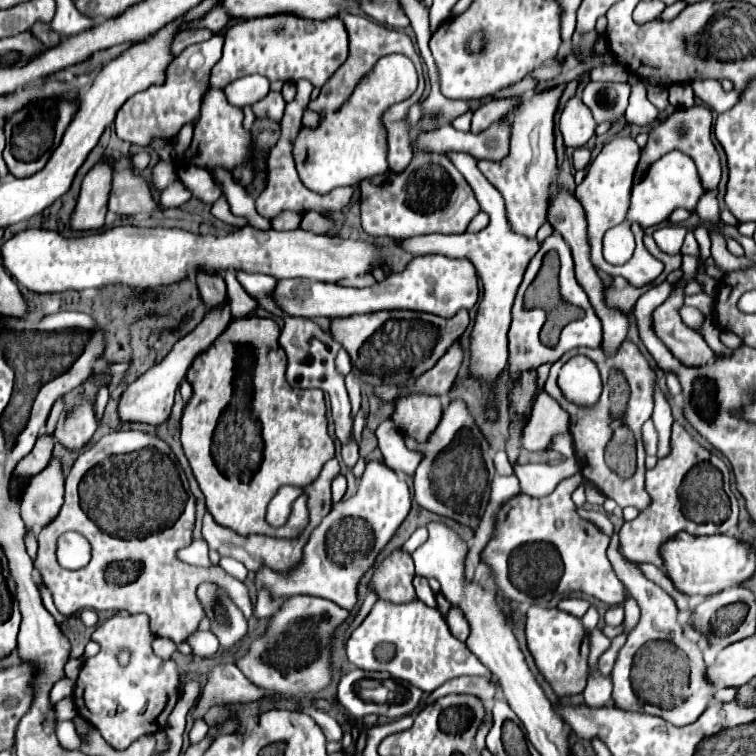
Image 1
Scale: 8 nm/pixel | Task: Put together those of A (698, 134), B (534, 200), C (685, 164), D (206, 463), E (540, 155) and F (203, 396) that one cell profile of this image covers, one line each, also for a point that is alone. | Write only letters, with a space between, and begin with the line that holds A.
A
B E
C
D F

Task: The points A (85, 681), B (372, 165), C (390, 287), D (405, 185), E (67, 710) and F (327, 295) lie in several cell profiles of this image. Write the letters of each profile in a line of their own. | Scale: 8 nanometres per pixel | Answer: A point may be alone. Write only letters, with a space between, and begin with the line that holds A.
A
B
C F
D
E

